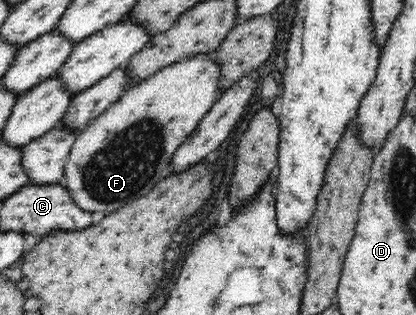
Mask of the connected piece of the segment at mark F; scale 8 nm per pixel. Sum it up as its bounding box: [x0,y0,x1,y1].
[59,52,225,214]

